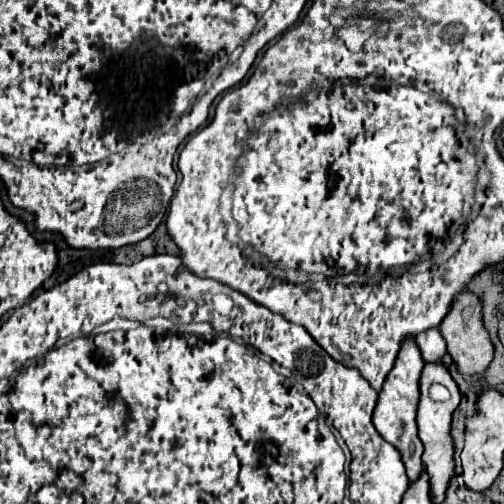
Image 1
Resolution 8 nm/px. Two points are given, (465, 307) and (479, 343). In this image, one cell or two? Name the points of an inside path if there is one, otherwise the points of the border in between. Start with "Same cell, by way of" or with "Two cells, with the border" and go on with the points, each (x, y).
Same cell, by way of (472, 325)

